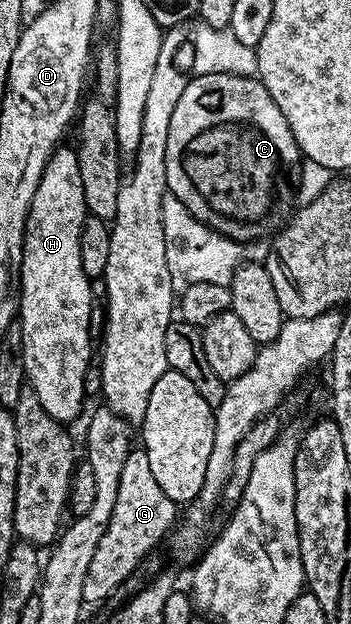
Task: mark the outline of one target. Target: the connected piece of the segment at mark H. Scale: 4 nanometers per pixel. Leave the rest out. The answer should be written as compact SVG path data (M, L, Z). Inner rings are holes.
M58 146L47 161L31 201L23 241L19 322L28 386L55 421L69 425L87 403L84 373L91 360L89 322L93 319L93 291L89 288L91 280L83 273L77 244L77 232L83 229L87 214L83 180L76 150L65 146Z

